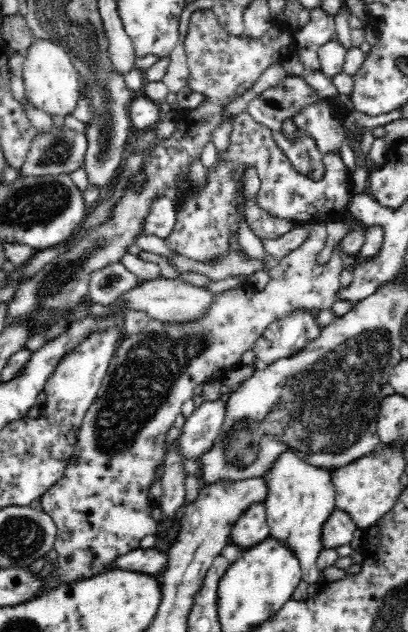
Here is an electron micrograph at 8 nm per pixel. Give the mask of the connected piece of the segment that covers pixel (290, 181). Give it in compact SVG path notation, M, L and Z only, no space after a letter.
M244 111L232 119L233 130L230 145L224 160L216 164L212 172L206 172L206 186L196 187L195 183L183 192L183 201L176 206L176 224L165 239L173 251L202 263L220 260L230 248L230 238L239 235L238 220L244 208L244 179L246 170L254 168L261 180L261 187L254 196L266 215L299 223L346 222L354 194L352 176L338 150L324 155L325 174L322 179L310 179L300 175L274 141L274 135L266 125L258 123L250 113Z

